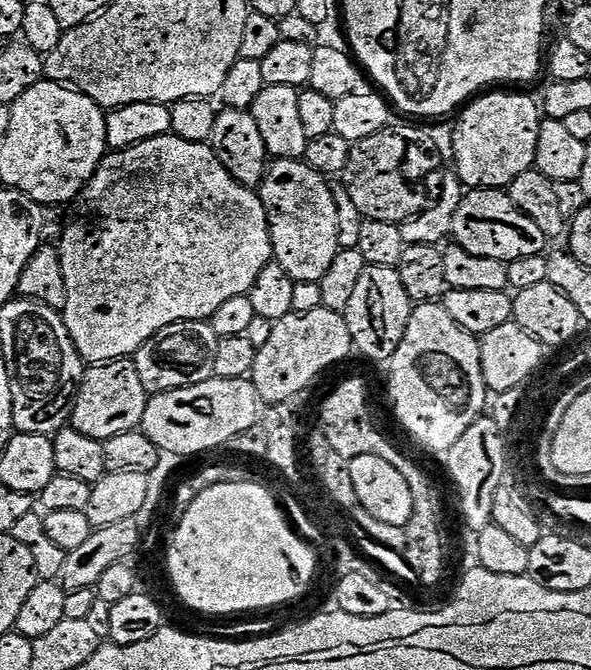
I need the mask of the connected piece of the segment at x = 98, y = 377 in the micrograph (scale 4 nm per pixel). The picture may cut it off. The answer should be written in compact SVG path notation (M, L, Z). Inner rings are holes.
M131 359L97 364L85 371L84 381L72 403L71 427L101 442L116 435L135 432L143 425L149 399L150 393L142 386L142 378L138 378L138 370Z

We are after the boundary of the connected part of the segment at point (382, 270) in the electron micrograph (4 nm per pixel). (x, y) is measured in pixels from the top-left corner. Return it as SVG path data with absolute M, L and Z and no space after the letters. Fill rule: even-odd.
M365 266L362 279L350 297L350 306L346 313L352 347L361 352L368 360L387 362L392 359L394 350L402 342L402 334L406 334L406 326L412 317L414 305L406 294L406 286L402 286L402 278L395 268L386 266Z

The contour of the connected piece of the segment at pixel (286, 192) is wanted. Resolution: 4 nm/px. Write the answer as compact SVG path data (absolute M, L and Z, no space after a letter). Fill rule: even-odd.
M273 159L269 163L268 173L264 175L264 181L260 183L258 195L266 210L275 263L280 264L282 270L286 270L286 274L290 274L290 278L297 284L320 283L326 270L330 270L334 258L342 251L338 242L338 210L334 206L329 181L303 160Z

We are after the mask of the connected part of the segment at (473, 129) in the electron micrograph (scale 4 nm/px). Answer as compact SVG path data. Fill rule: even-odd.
M489 91L473 99L459 113L460 125L452 136L452 156L456 159L454 175L465 189L507 189L518 174L535 165L542 108L520 92L523 91Z

